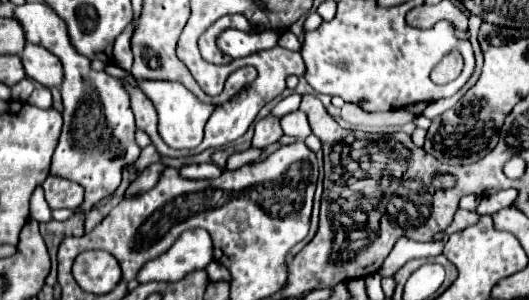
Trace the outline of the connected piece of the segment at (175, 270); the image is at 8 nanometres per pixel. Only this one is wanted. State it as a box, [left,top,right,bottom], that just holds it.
[137,228,213,282]

